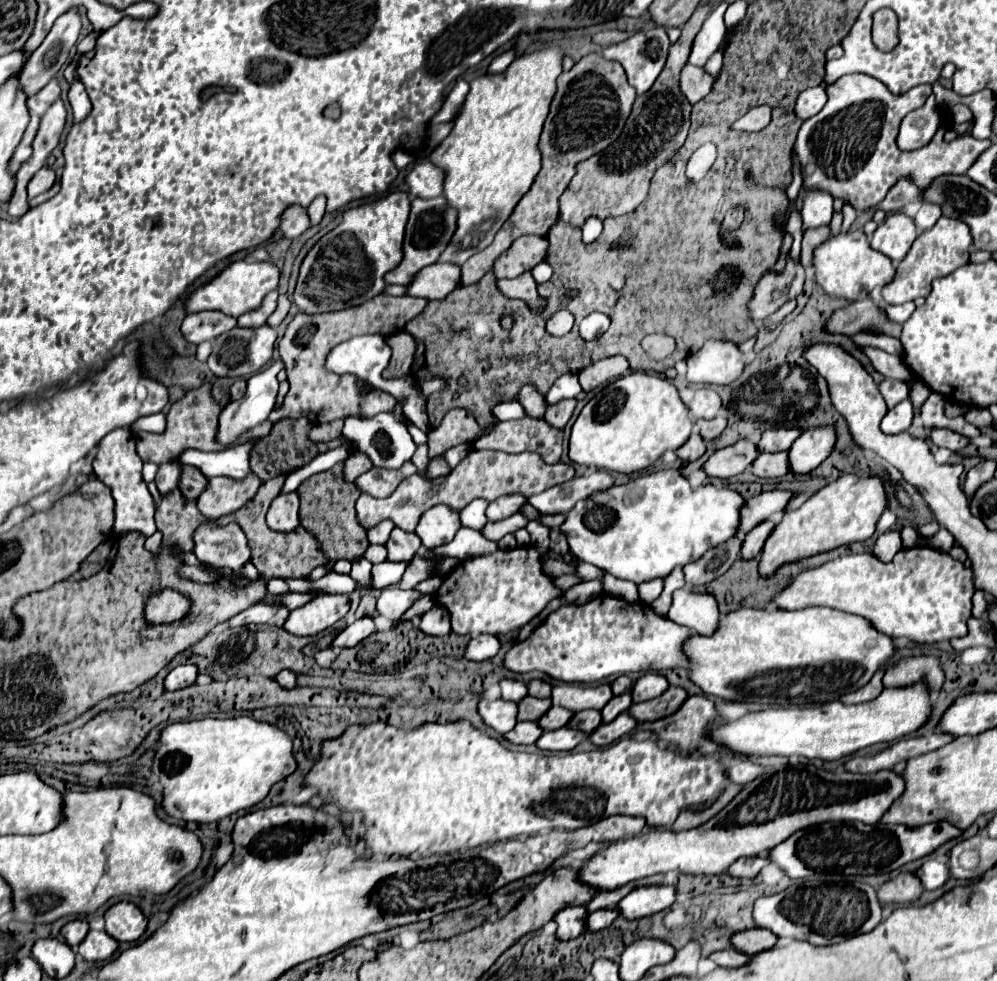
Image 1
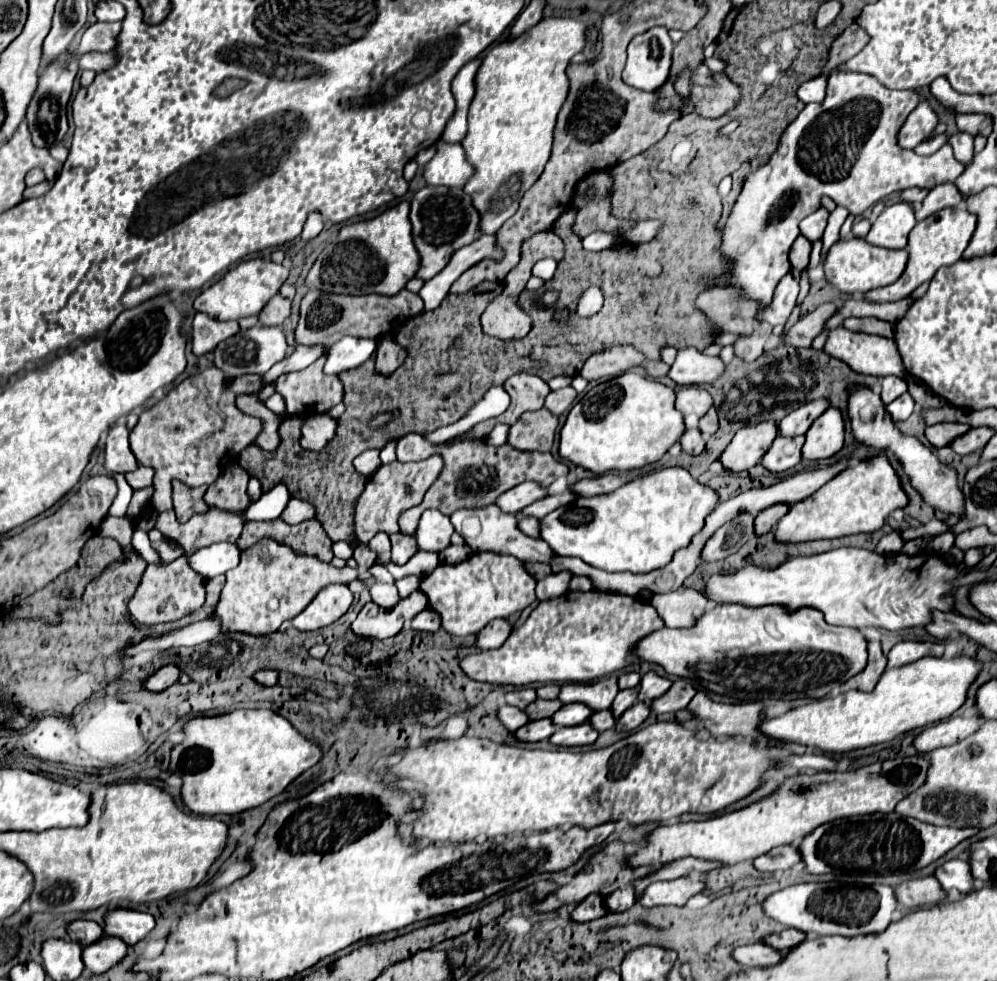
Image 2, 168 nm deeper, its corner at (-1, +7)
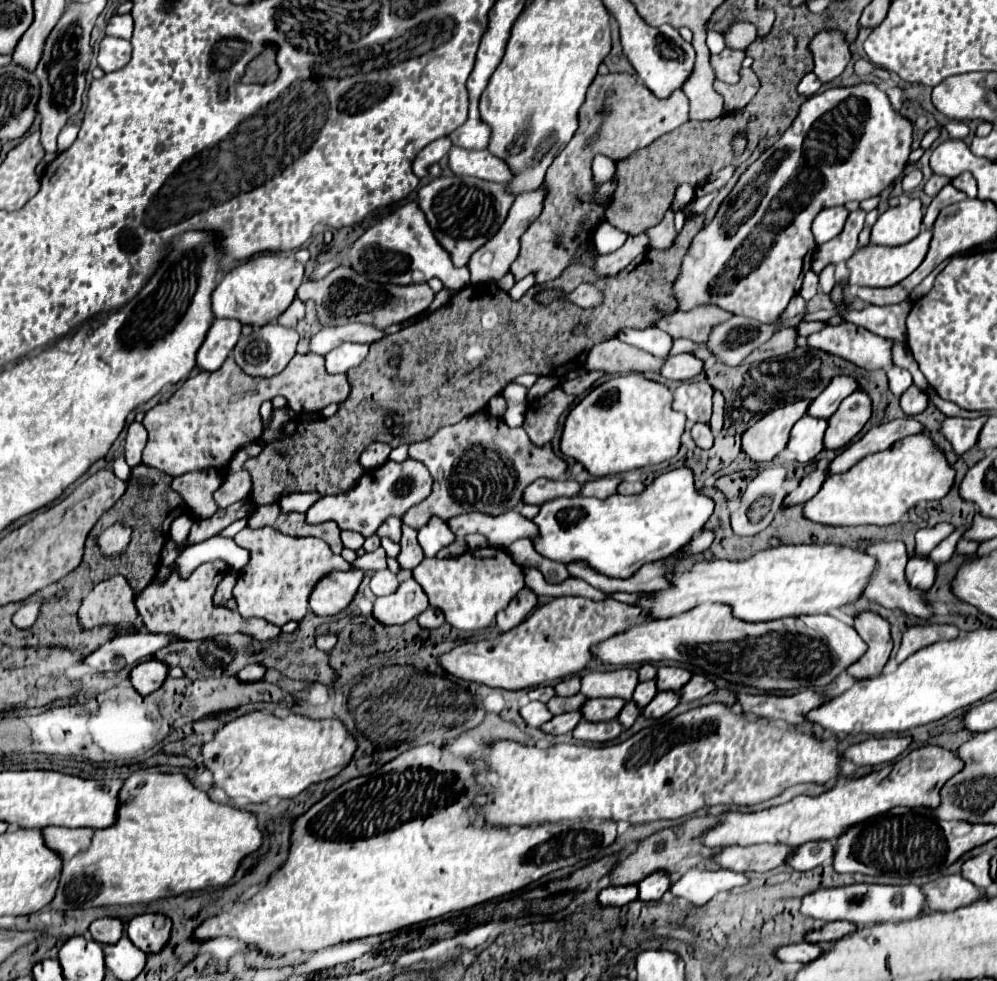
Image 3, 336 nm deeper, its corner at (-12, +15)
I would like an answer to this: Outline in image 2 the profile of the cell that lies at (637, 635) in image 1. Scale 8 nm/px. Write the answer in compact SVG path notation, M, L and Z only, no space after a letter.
M596 589L582 593L582 591L568 591L556 599L542 601L526 619L526 623L510 633L506 643L492 651L482 651L476 655L468 655L460 661L464 673L474 681L488 681L488 683L510 683L516 687L534 685L534 683L566 683L566 681L592 681L614 671L620 671L634 663L634 645L664 627L662 617L640 597L620 595L620 593L600 593Z

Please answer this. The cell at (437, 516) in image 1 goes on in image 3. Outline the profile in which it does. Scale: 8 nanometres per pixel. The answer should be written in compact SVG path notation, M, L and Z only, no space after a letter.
M433 517L421 531L419 531L419 545L425 557L435 557L443 547L451 545L455 535L451 533L449 525L437 517Z

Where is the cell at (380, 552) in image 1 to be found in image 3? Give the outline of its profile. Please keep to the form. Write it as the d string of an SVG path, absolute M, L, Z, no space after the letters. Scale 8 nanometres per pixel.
M389 517L389 519L377 529L377 535L379 535L379 537L387 535L387 537L391 537L391 539L397 543L397 541L401 539L401 525L403 525L401 519L397 519L397 517Z

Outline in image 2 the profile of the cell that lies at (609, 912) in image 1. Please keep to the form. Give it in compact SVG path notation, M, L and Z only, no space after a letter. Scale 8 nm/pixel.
M630 885L626 889L618 889L610 897L606 897L606 909L608 911L626 911L634 903L636 903L636 893Z

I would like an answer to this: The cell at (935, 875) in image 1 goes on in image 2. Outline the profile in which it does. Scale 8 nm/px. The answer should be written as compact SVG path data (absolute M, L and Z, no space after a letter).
M950 859L936 869L934 877L940 881L944 891L958 889L962 895L972 891L972 875L970 875L970 865L966 861Z

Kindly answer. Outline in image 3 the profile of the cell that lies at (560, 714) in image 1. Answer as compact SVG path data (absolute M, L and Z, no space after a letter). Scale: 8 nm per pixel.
M619 697L613 699L589 699L583 707L583 719L587 721L611 721L619 715L619 711L623 709L625 701L621 701Z

